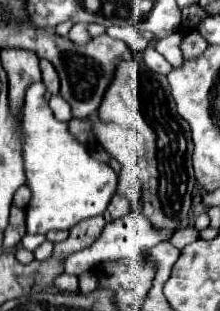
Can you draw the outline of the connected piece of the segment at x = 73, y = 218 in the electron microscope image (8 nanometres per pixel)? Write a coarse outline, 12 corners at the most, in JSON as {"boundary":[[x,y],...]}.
{"boundary":[[24,98],[26,234],[104,212],[116,172]]}

